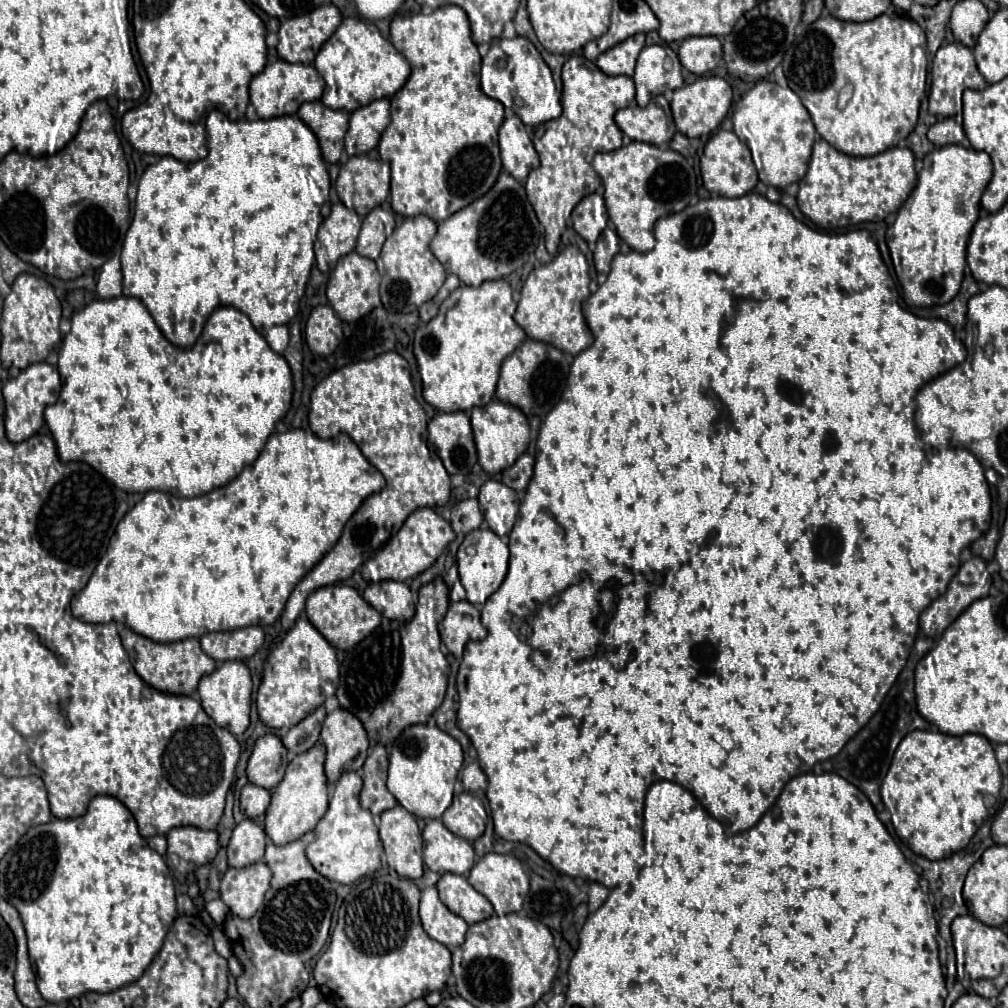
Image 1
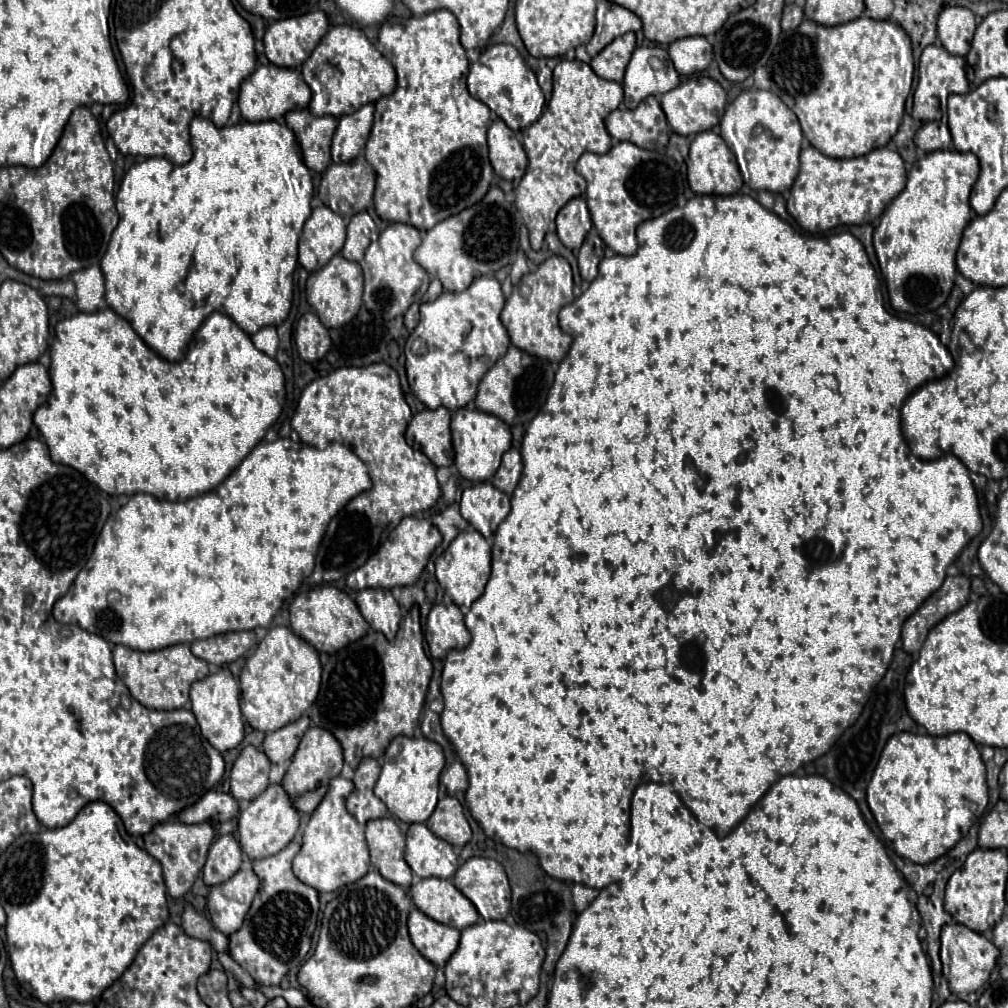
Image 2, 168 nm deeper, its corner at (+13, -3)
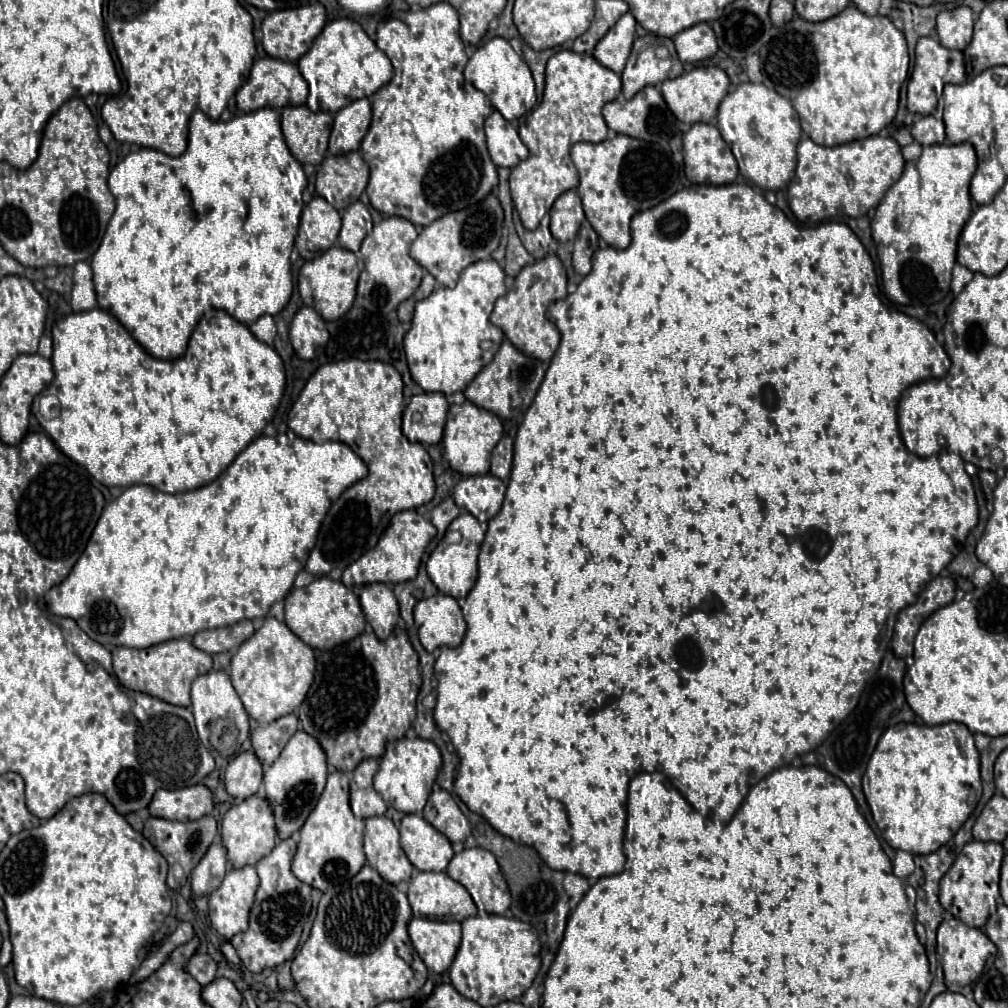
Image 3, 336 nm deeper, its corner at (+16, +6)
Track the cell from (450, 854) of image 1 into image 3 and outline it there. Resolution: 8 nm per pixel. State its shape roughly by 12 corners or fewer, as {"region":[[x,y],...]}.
{"region":[[418,814],[402,818],[400,844],[418,870],[444,872],[450,840]]}

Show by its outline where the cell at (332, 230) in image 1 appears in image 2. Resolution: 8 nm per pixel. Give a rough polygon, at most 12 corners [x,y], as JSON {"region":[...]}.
{"region":[[313,209],[299,237],[299,263],[321,269],[345,243],[345,221]]}

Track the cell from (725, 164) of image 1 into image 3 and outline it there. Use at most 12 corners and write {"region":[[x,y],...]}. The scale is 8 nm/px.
{"region":[[714,124],[684,134],[694,184],[732,184],[738,164]]}

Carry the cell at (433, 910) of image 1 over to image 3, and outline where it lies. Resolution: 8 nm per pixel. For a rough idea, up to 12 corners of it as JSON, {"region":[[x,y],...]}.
{"region":[[414,916],[414,950],[446,972],[460,944],[460,922]]}

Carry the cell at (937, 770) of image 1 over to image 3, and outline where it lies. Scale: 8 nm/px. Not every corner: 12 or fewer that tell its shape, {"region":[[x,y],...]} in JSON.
{"region":[[960,722],[888,728],[862,790],[882,838],[938,850],[982,796]]}

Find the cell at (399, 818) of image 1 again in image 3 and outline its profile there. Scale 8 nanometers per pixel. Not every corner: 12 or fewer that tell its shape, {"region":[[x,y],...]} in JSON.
{"region":[[390,818],[366,820],[368,864],[386,882],[410,880],[412,864]]}

